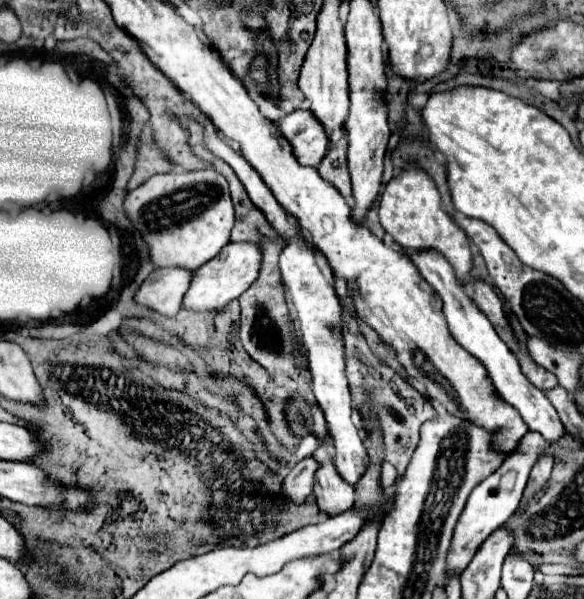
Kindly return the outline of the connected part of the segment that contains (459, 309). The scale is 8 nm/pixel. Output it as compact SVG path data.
M405 251L411 261L419 267L419 271L423 273L423 279L427 279L427 283L439 293L439 297L443 299L443 313L447 317L447 323L449 323L449 329L451 329L451 335L457 339L457 343L467 349L469 353L473 353L487 369L489 377L493 379L495 383L495 389L497 393L507 401L511 403L523 417L523 421L529 425L531 431L537 431L541 433L547 441L551 443L557 443L563 435L567 435L567 429L563 427L555 407L551 405L551 401L539 391L535 389L527 377L523 377L523 371L519 369L519 363L515 361L515 357L511 357L507 345L503 345L503 341L499 339L499 335L495 333L493 325L489 323L489 319L477 309L477 305L465 295L465 289L463 285L459 285L455 281L455 273L451 269L451 265L447 263L447 259L443 259L439 253L431 253L431 251L423 251L423 253L409 253Z

